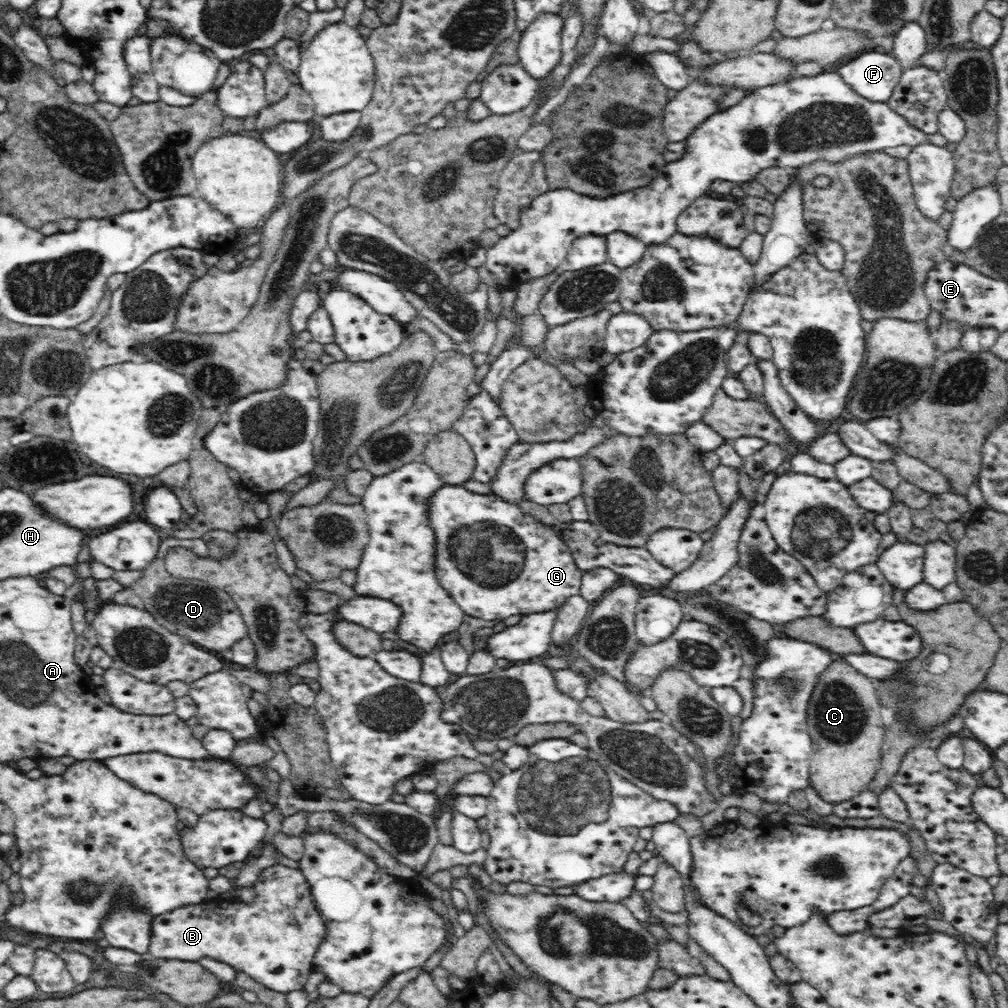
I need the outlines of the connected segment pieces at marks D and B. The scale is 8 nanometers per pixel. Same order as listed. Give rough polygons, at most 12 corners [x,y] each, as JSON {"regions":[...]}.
{"regions":[[[170,537],[115,604],[139,604],[164,628],[226,654],[247,636],[232,598],[171,576],[165,557],[199,540]],[[307,877],[153,916],[148,954],[304,990],[326,934]]]}

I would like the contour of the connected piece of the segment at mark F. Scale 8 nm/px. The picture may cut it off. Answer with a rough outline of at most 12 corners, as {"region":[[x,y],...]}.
{"region":[[872,49],[838,67],[852,90],[887,101],[904,68]]}

